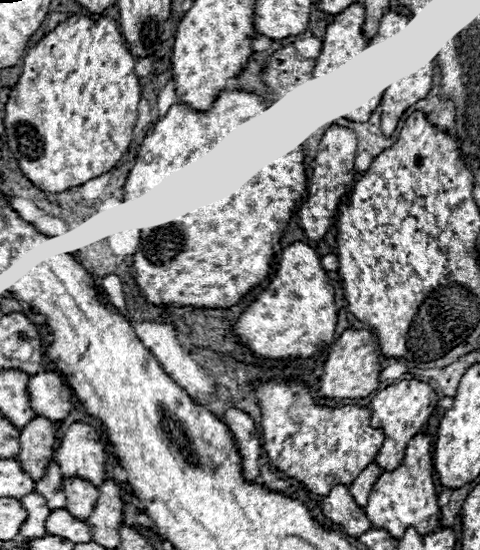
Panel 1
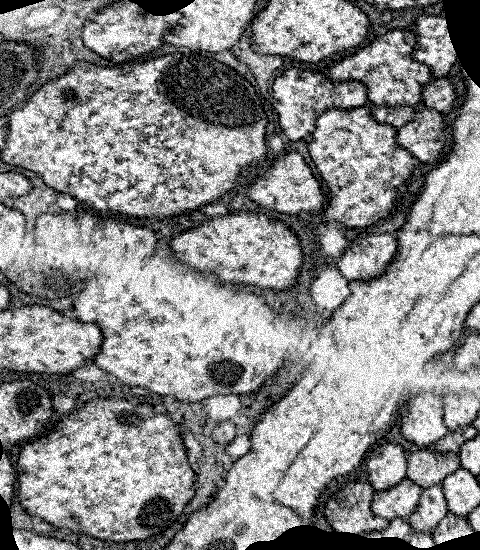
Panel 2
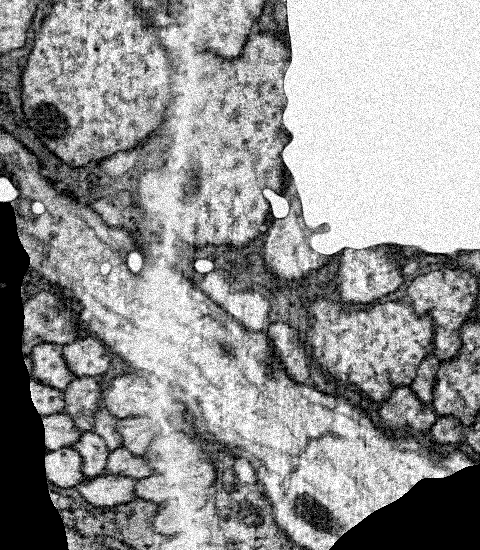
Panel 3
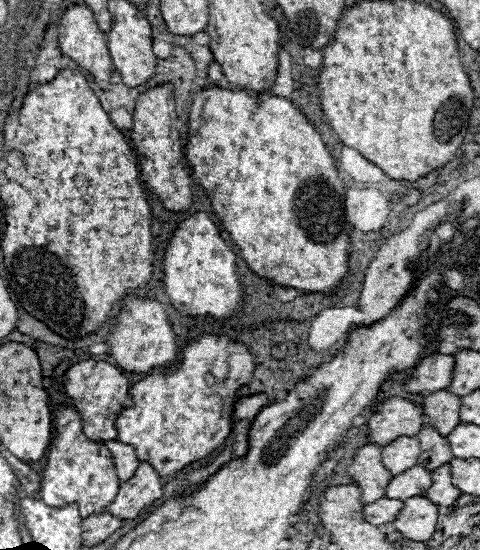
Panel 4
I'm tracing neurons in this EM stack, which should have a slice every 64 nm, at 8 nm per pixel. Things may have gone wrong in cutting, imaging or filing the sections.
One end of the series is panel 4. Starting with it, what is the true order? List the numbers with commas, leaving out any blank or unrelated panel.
4, 1, 3, 2

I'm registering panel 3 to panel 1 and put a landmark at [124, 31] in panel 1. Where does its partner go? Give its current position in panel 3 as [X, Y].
[138, 0]

